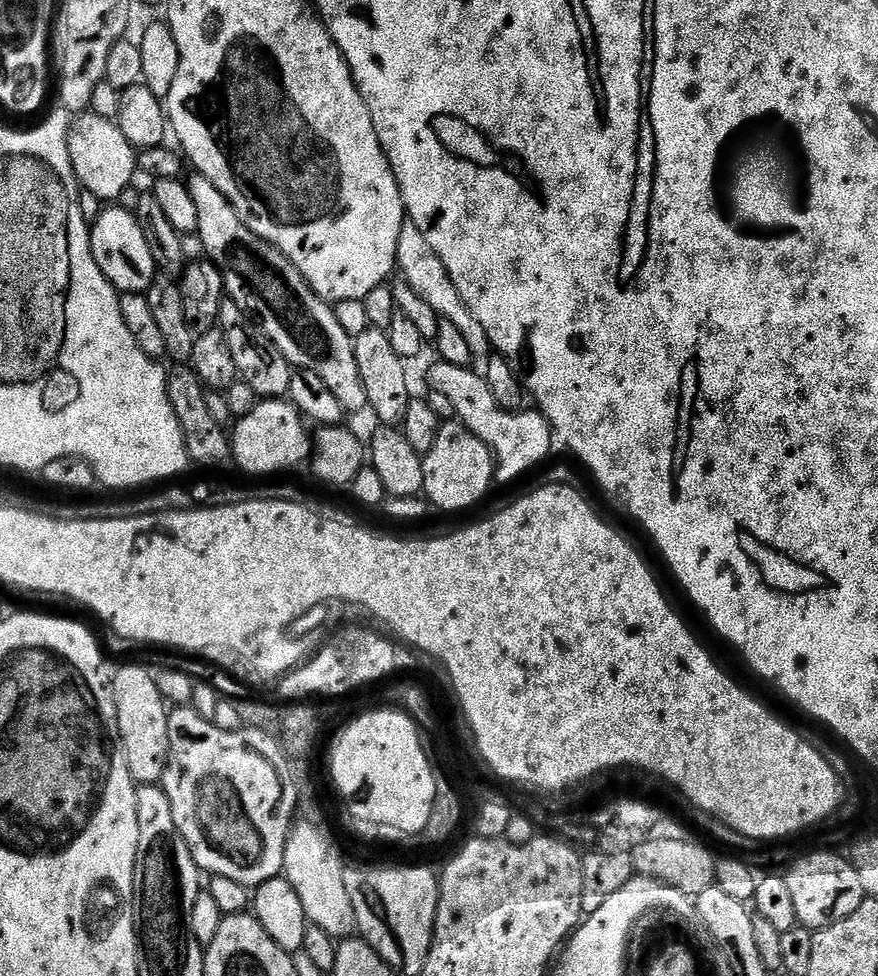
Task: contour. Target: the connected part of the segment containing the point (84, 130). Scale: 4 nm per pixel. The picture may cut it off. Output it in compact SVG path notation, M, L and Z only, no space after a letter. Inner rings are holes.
M91 112L87 113L81 113L78 117L75 117L71 124L69 125L68 130L68 140L67 145L70 146L70 158L71 158L71 164L74 166L76 179L81 184L81 187L92 194L98 195L98 198L101 202L114 202L117 201L120 197L120 194L122 190L131 187L131 184L133 183L133 176L134 174L137 175L138 169L137 169L137 151L133 147L133 145L130 142L127 142L125 134L123 134L122 130L115 121L108 120L104 118L98 118L97 115L92 114Z

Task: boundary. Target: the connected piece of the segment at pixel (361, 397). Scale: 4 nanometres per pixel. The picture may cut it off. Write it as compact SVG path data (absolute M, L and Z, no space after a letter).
M193 171L192 177L187 177L186 183L190 190L190 198L194 198L194 207L198 210L198 226L195 235L200 236L200 244L204 247L203 255L213 262L220 272L223 280L224 290L227 299L233 300L248 317L258 325L261 332L282 350L284 357L292 363L293 369L304 369L318 374L330 392L341 403L345 413L365 411L368 408L368 399L366 390L360 384L360 375L358 374L358 358L354 358L354 346L352 345L354 336L352 332L342 330L341 324L336 317L336 310L333 305L324 300L302 278L302 274L270 242L258 238L238 218L234 206L224 197L222 190L210 182L201 172Z

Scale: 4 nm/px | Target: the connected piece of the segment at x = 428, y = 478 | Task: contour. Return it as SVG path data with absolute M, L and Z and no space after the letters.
M459 420L443 421L438 439L424 456L424 491L429 505L444 512L464 512L472 508L494 484L496 465L492 451Z

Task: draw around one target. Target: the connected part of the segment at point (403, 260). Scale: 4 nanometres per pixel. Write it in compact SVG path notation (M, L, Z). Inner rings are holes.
M406 222L402 226L402 234L398 234L398 254L396 255L398 272L403 279L408 281L408 285L418 294L418 298L426 298L430 306L436 311L441 320L449 320L462 332L462 337L466 338L466 343L470 346L473 357L487 357L493 351L492 344L488 341L486 330L482 330L478 318L466 310L466 302L462 302L462 294L454 290L454 282L450 282L450 274L446 274L446 266L442 266L442 258L434 254L430 247L430 242L411 222Z

